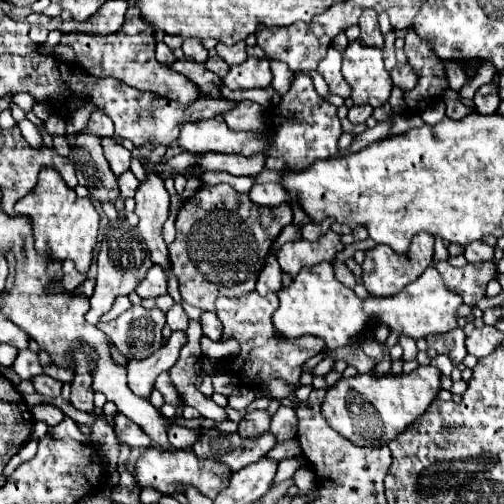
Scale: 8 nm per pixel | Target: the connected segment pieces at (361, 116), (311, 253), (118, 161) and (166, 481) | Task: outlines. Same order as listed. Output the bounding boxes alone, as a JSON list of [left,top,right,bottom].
[[349,105,373,123],[277,231,343,279],[101,137,131,177],[133,447,229,497]]

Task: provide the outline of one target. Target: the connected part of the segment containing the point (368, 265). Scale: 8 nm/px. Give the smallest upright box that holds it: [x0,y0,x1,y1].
[363,233,433,297]

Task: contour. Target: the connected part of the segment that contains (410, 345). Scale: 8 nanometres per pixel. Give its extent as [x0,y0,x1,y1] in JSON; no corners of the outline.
[399,335,418,361]

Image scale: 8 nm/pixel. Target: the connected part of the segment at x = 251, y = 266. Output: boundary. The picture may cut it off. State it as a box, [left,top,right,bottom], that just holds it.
[169,185,293,311]

